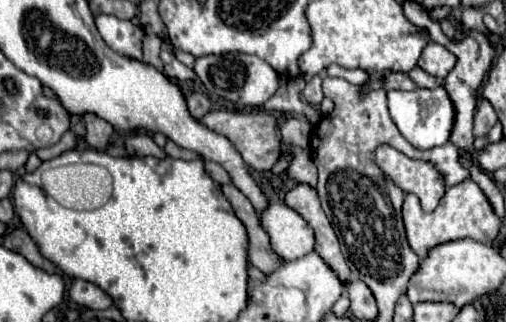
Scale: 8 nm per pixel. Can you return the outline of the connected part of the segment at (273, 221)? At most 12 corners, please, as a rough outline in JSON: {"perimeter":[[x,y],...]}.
{"perimeter":[[271,201],[259,213],[273,253],[295,261],[313,251],[313,229]]}

